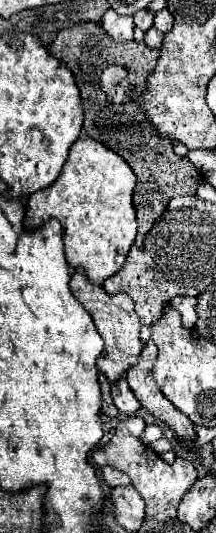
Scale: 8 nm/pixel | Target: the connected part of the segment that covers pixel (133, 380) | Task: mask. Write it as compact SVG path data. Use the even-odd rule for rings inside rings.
M149 339L143 345L139 361L127 369L125 379L131 387L131 391L135 393L135 397L139 399L139 403L147 411L151 411L161 423L167 423L175 431L175 437L181 437L189 443L197 437L193 431L193 423L187 419L185 413L181 413L177 407L173 407L173 403L161 393L161 389L153 381L151 369L153 369L155 359L157 359L157 345L153 339Z

